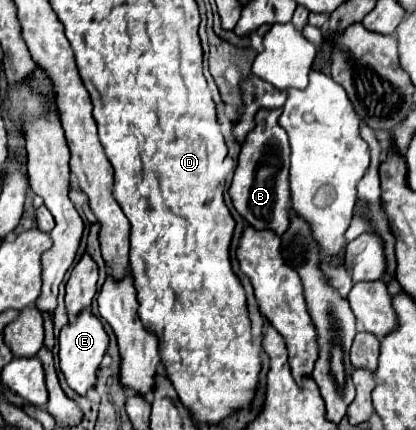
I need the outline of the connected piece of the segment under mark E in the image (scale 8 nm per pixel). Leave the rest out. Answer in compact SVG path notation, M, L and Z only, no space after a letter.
M83 309L79 313L79 317L75 317L75 321L67 323L61 329L61 335L59 335L59 369L65 375L67 385L75 393L85 395L95 385L95 373L99 369L101 357L105 355L107 343L109 343L109 337L103 329L103 323L99 317L95 317L91 313L91 309Z

